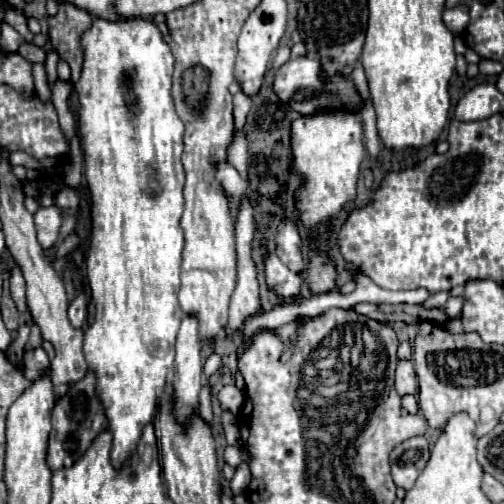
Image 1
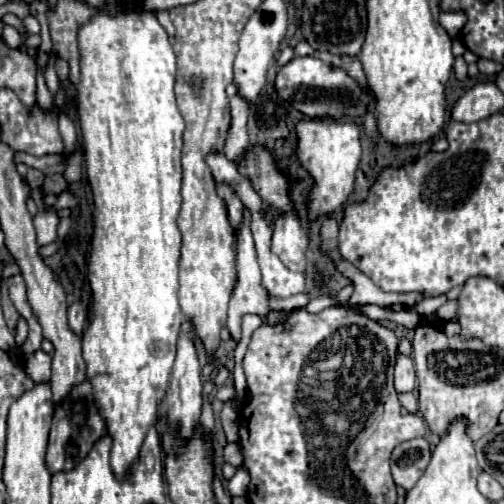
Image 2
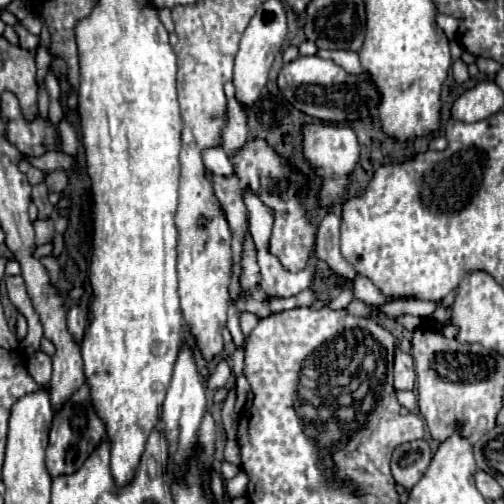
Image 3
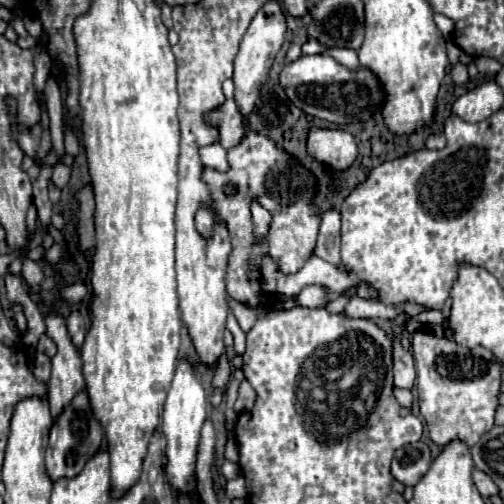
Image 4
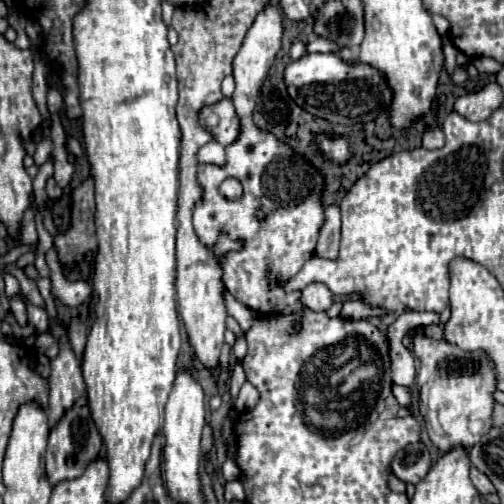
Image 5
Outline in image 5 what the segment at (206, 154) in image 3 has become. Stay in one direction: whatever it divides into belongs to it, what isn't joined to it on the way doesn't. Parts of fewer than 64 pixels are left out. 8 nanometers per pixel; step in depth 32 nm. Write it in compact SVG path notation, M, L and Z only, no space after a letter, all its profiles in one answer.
M208 142L196 152L196 158L198 158L198 162L204 162L204 164L222 166L224 164L224 146L218 142Z

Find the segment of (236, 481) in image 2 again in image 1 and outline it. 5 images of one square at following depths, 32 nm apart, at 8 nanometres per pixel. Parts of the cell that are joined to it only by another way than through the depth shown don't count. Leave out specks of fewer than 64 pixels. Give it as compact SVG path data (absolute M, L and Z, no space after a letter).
M242 462L242 464L236 468L234 478L230 480L230 490L232 490L232 494L236 496L236 494L242 494L248 484L250 484L250 470L248 470L248 464Z

